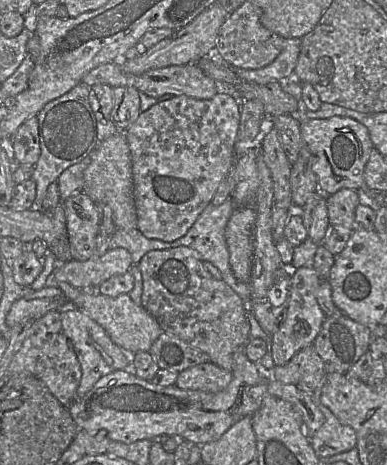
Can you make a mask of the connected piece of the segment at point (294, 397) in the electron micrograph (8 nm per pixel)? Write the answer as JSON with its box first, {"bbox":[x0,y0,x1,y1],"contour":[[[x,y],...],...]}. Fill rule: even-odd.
{"bbox":[68,349,325,445],"contour":[[[244,349],[234,353],[232,380],[219,392],[185,390],[175,385],[164,387],[139,378],[132,369],[117,370],[101,377],[83,397],[71,403],[68,411],[79,429],[88,432],[106,430],[111,441],[130,444],[143,439],[156,440],[162,436],[176,435],[204,445],[219,439],[242,417],[252,416],[260,408],[266,394],[291,403],[302,416],[307,437],[311,437],[325,421],[323,413],[313,401],[312,393],[272,378],[272,370],[251,361]]]}

